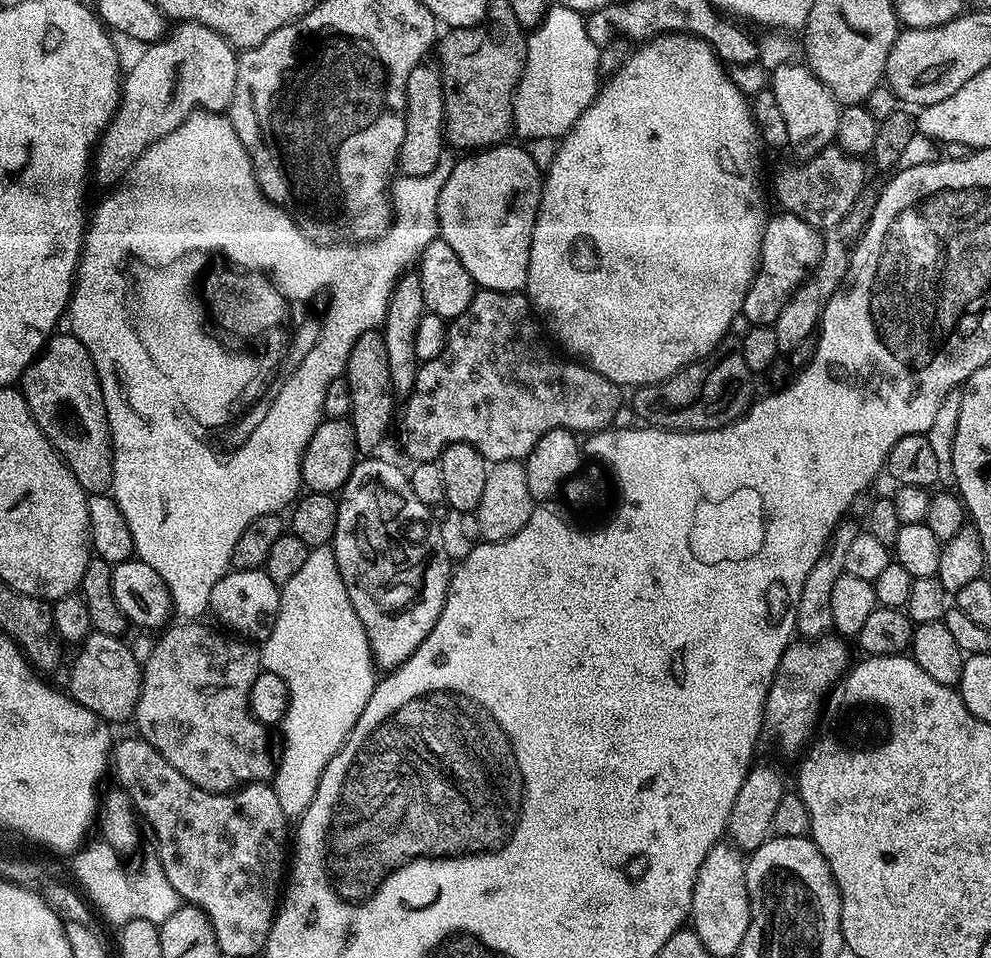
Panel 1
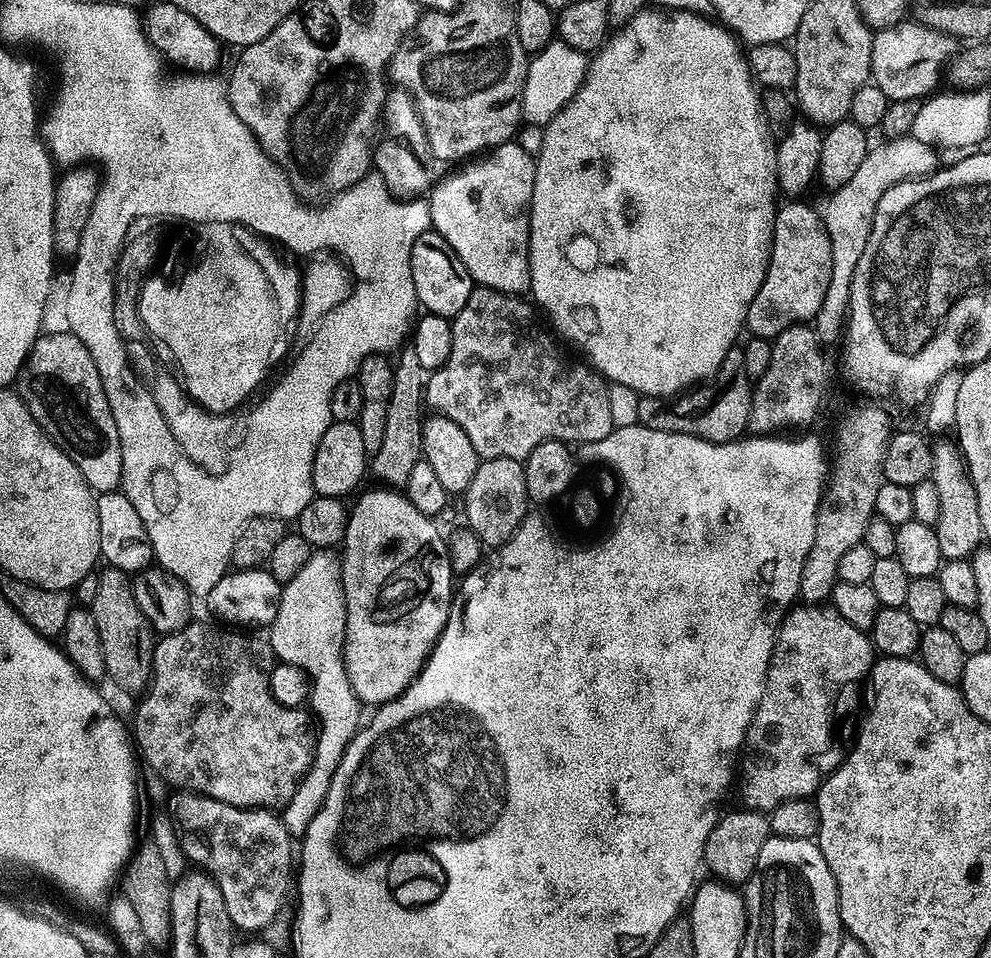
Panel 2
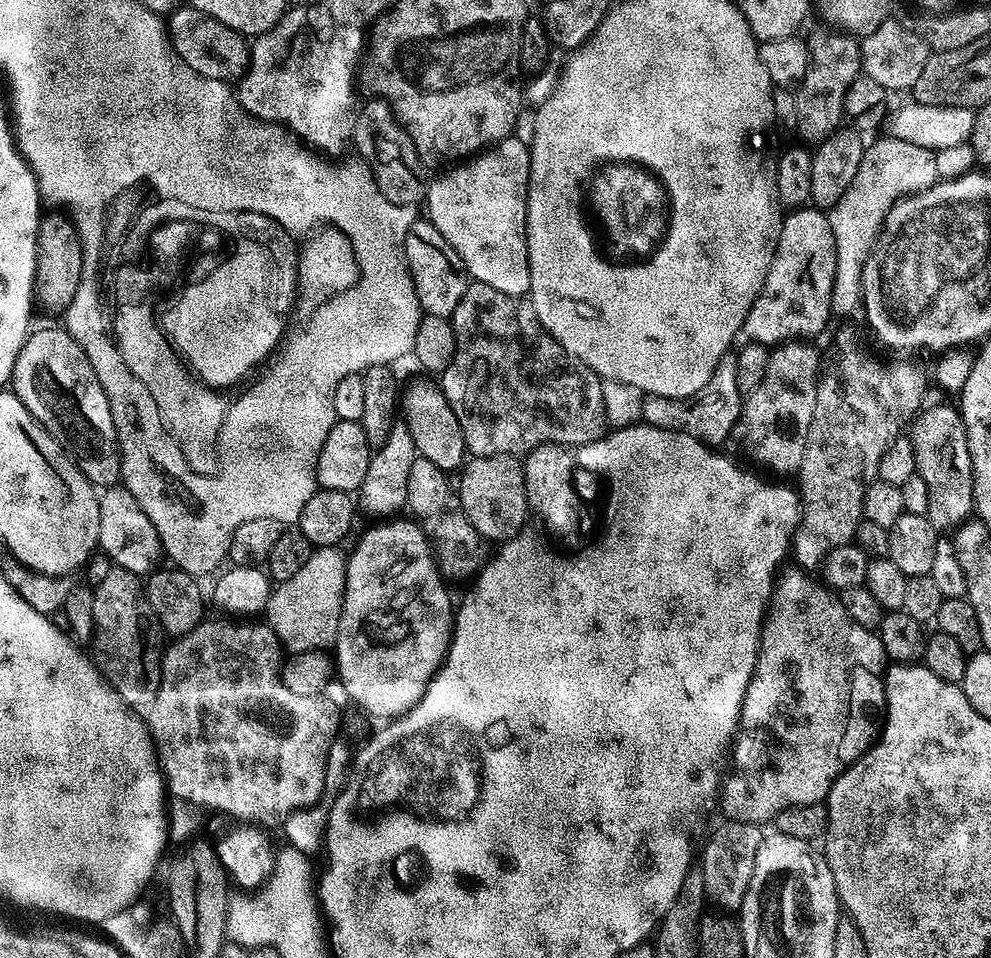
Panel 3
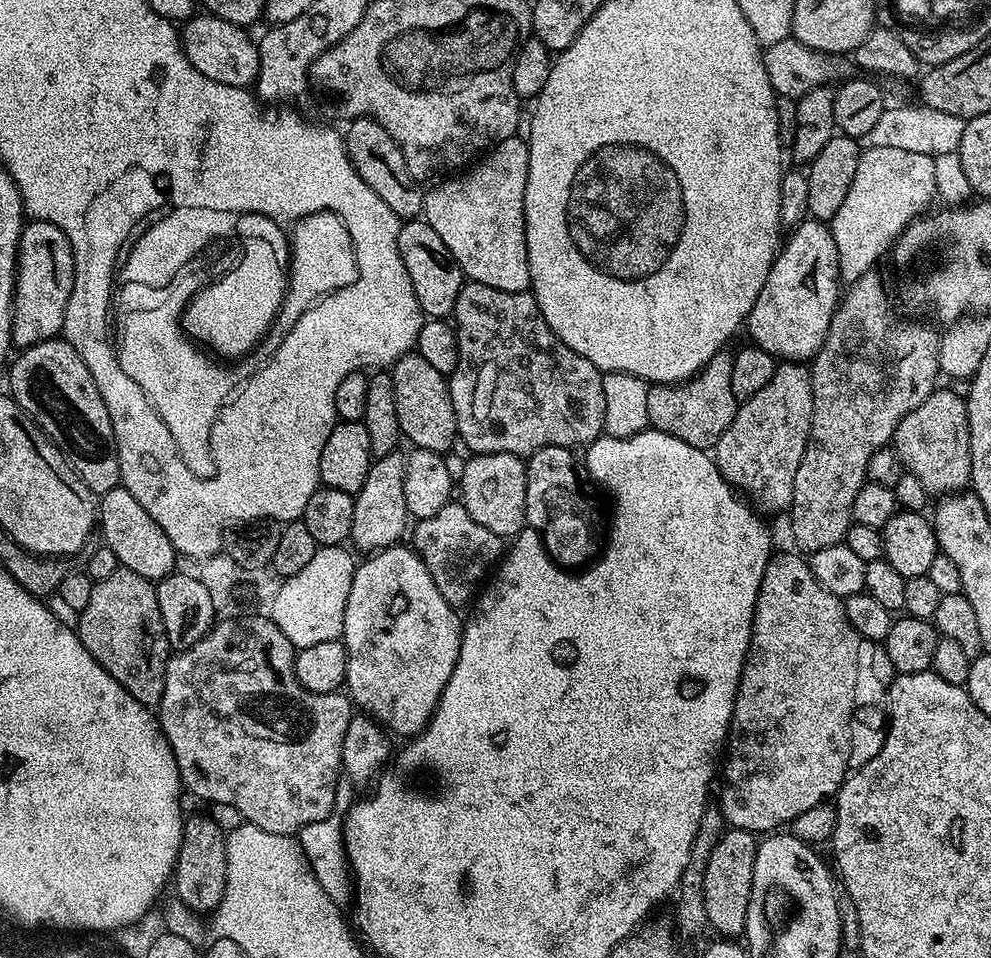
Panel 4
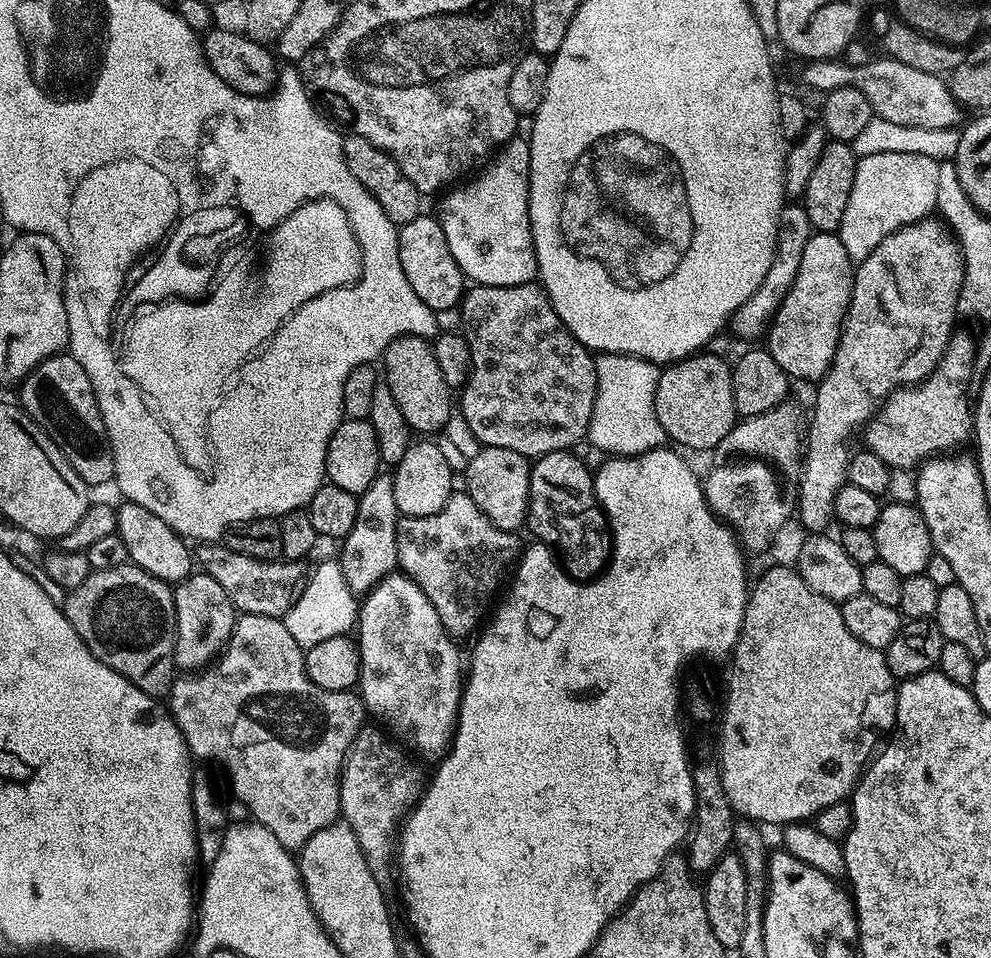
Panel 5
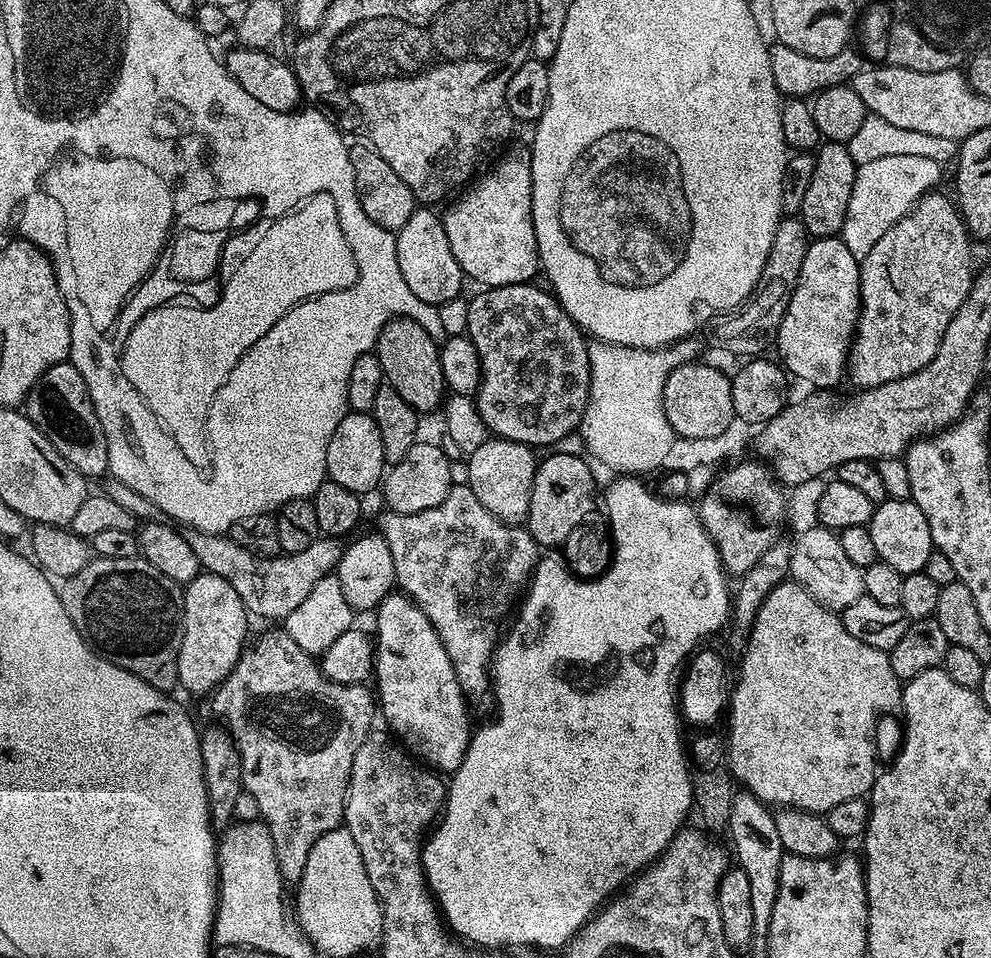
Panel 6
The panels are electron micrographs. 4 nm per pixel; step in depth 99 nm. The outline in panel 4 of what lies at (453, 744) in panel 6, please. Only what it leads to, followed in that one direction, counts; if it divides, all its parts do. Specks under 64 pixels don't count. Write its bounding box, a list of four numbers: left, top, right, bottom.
[342,544,462,738]

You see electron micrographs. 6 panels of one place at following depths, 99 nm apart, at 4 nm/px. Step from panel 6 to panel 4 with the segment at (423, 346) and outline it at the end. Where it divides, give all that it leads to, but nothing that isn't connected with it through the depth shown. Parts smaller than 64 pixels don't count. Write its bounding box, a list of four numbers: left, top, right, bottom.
[390,350,458,453]

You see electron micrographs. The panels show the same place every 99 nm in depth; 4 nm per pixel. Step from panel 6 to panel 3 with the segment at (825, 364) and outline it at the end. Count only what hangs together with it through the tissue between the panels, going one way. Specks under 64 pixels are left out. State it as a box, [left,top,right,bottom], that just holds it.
[742,206,836,346]

